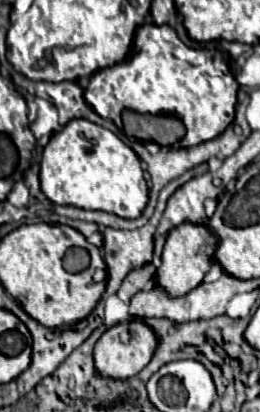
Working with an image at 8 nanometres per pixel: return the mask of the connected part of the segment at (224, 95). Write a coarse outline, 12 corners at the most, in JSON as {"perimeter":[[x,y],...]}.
{"perimeter":[[145,23],[128,60],[94,72],[84,98],[172,114],[178,146],[234,120],[238,82],[220,51],[188,48]]}

